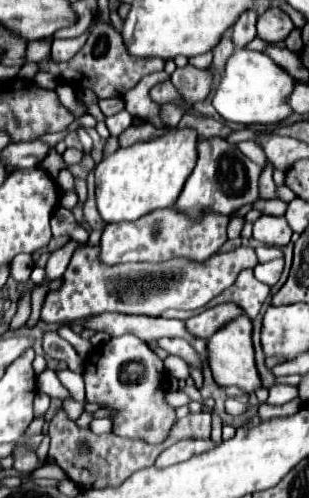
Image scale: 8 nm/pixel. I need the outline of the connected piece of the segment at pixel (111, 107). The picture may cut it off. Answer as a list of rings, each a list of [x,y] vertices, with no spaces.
[[[122,97],[99,99],[98,105],[105,117],[115,115],[125,108],[125,103]]]

